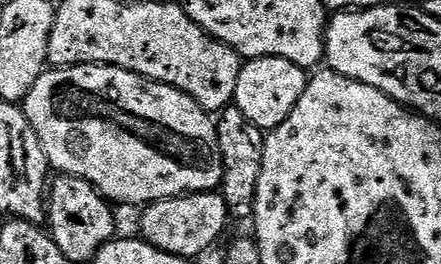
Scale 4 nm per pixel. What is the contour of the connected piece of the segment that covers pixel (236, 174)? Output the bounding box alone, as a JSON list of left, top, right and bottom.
[217,103,266,222]

